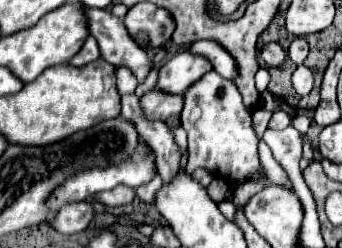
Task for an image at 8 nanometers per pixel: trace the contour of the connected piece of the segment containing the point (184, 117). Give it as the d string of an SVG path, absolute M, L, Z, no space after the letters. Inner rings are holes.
M216 71L206 73L200 81L196 81L184 95L184 109L180 115L180 123L188 133L188 169L206 169L216 177L226 179L228 183L246 183L246 181L262 181L266 179L262 171L262 163L258 157L258 135L252 125L252 113L246 109L242 95L234 81L220 77Z

